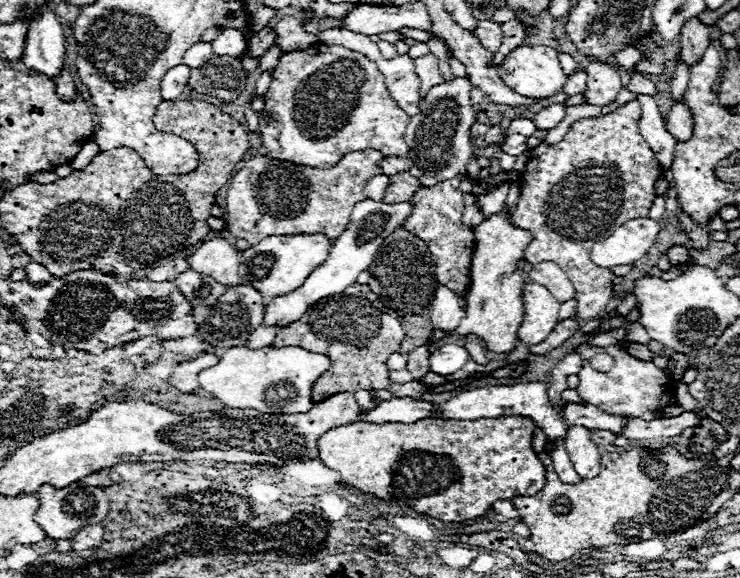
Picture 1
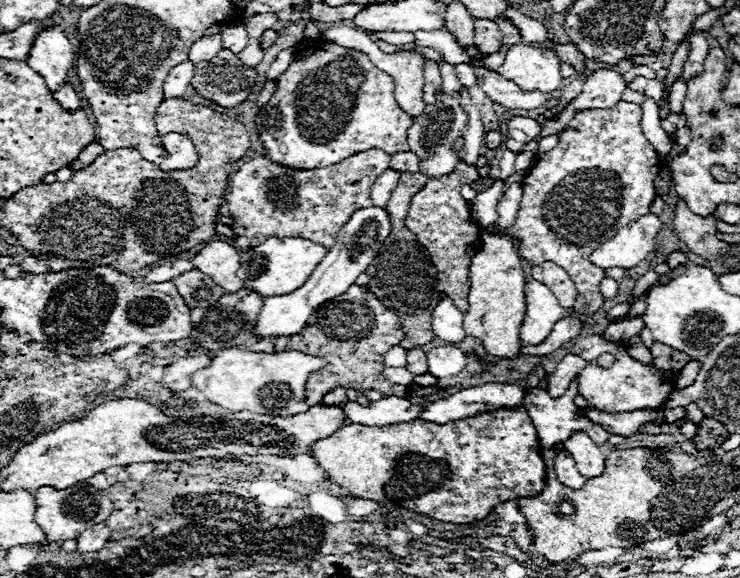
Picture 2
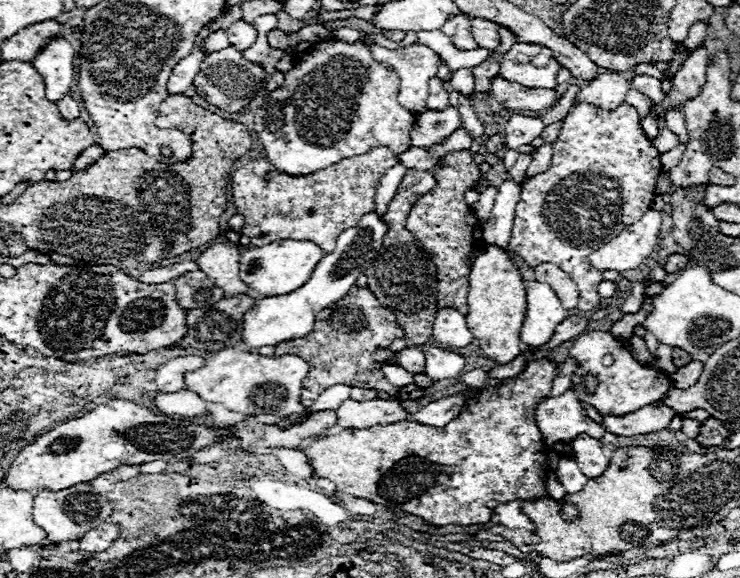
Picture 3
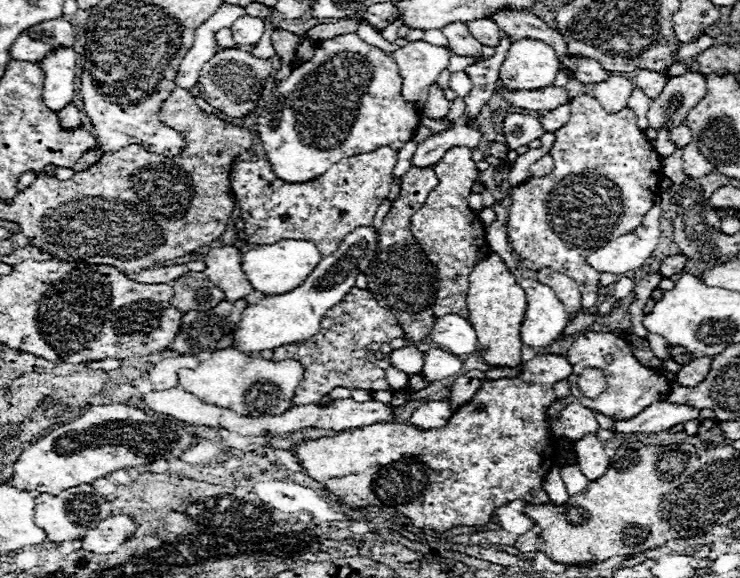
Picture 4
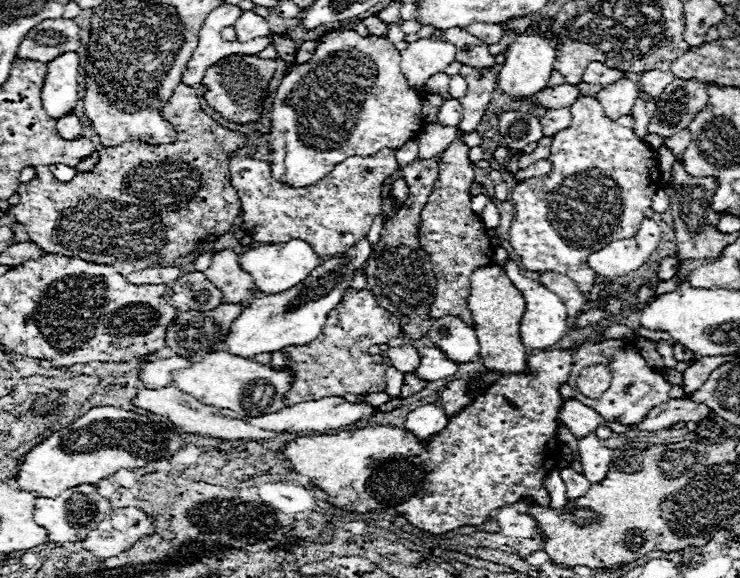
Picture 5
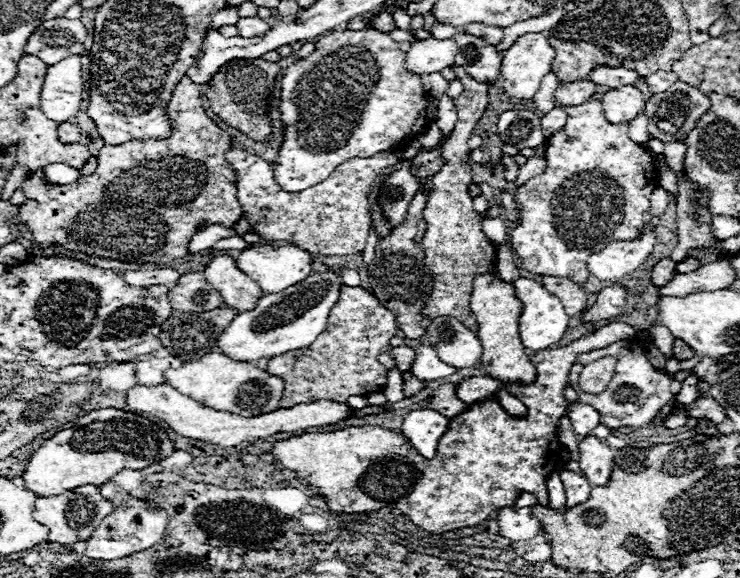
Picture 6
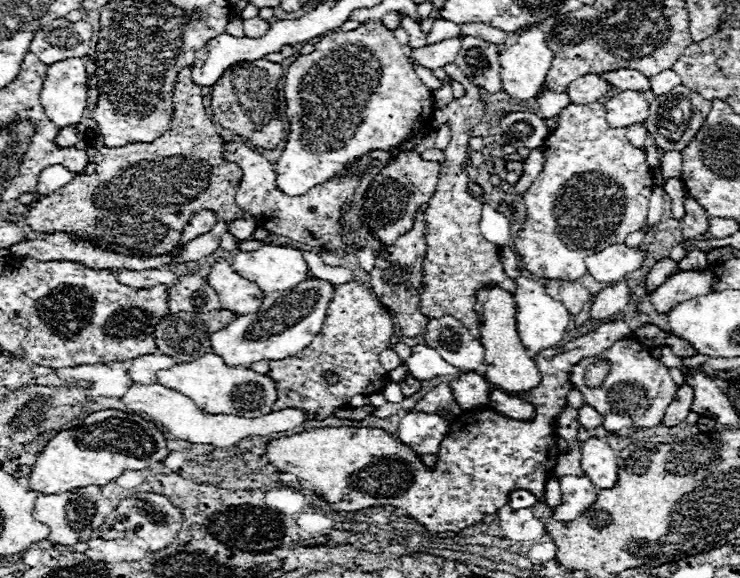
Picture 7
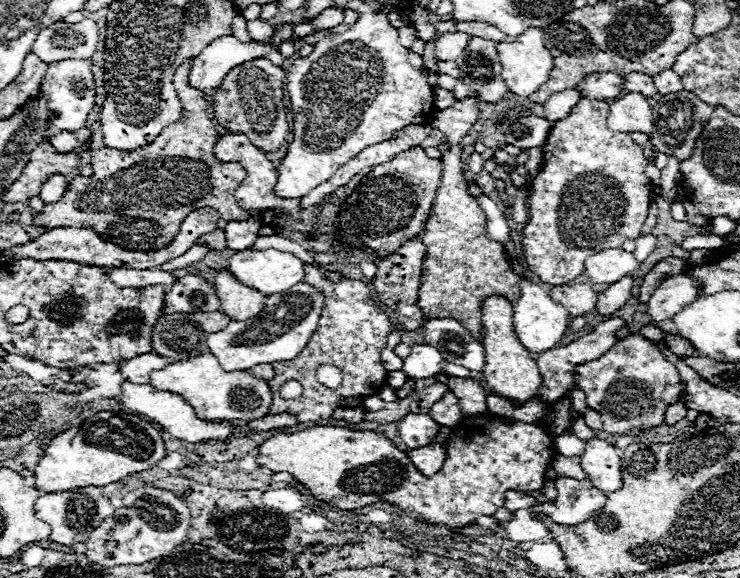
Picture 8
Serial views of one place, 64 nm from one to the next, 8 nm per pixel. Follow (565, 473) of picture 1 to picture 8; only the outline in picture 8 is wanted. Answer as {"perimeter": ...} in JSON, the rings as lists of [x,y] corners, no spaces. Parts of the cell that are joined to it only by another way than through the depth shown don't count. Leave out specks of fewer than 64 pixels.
{"perimeter":[[[558,478],[554,482],[558,498],[536,502],[530,510],[532,516],[544,514],[562,526],[576,526],[586,522],[596,510],[606,504],[606,494],[592,486],[590,480]]]}

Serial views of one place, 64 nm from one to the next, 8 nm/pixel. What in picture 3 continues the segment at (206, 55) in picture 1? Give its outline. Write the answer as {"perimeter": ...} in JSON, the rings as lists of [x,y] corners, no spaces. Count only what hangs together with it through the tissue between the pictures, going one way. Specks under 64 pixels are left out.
{"perimeter":[[[218,30],[218,32],[212,32],[206,40],[206,48],[208,52],[218,52],[218,50],[224,50],[230,46],[230,40],[226,36],[226,30]]]}

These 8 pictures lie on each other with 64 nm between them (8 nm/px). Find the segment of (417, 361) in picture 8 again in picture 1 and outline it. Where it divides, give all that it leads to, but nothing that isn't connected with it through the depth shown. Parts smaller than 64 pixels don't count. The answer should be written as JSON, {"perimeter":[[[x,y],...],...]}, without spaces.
{"perimeter":[[[456,344],[438,346],[430,354],[430,372],[436,372],[438,376],[454,374],[468,362],[468,358],[470,356],[464,346],[456,346]]]}

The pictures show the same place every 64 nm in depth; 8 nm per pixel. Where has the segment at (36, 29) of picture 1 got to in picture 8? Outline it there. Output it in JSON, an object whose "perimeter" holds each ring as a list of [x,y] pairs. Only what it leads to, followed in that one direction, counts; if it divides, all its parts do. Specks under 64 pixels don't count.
{"perimeter":[[[60,60],[48,66],[42,82],[42,90],[48,96],[48,106],[56,112],[54,128],[64,132],[76,132],[86,126],[90,110],[96,106],[96,84],[90,60]]]}

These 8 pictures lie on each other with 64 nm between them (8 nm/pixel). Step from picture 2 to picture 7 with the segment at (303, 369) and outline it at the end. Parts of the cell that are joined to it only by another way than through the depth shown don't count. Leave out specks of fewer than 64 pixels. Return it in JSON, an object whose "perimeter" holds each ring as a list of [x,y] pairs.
{"perimeter":[[[202,354],[192,362],[180,362],[168,370],[160,370],[156,374],[156,382],[192,398],[196,406],[208,414],[232,414],[242,418],[256,418],[272,412],[272,404],[276,402],[276,388],[270,376],[258,374],[244,366],[228,368],[224,360],[216,354]]]}

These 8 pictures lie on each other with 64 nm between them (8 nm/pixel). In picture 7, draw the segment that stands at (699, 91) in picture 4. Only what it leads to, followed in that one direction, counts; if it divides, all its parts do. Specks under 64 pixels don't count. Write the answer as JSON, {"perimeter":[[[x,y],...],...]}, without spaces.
{"perimeter":[[[678,86],[672,92],[656,96],[650,102],[650,116],[648,116],[648,120],[658,130],[648,130],[648,132],[654,136],[658,148],[682,152],[690,144],[690,140],[698,132],[698,128],[704,124],[704,120],[706,120],[706,116],[708,116],[710,110],[712,110],[712,104],[708,104],[708,100],[704,100],[700,94],[692,92],[686,86]]]}

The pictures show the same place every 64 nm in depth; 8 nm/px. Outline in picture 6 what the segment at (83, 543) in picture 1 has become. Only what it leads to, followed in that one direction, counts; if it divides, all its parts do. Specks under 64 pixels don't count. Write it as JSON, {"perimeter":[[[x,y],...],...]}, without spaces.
{"perimeter":[[[130,500],[118,506],[112,514],[108,514],[98,528],[94,528],[90,540],[86,540],[86,556],[96,560],[116,560],[126,558],[136,552],[148,550],[158,544],[166,534],[166,524],[170,516],[164,508],[148,508],[146,500]]]}

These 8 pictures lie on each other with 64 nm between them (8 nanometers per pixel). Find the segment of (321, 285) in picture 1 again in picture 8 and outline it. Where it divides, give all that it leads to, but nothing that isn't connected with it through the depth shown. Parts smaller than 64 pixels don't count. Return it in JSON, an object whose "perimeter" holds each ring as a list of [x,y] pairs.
{"perimeter":[[[300,282],[288,292],[268,296],[264,310],[258,316],[244,322],[230,322],[224,330],[208,336],[206,338],[208,350],[218,358],[220,366],[226,372],[250,370],[256,364],[294,360],[308,344],[312,332],[318,328],[322,306],[324,306],[322,294],[314,290],[310,284]]]}

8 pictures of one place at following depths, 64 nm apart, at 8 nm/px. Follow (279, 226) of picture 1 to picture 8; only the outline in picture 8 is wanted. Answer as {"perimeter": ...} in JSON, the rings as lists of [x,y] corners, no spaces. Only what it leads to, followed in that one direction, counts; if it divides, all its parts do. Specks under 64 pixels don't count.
{"perimeter":[[[226,132],[224,136],[218,138],[216,142],[216,148],[214,148],[214,156],[220,160],[220,162],[240,162],[244,168],[246,168],[246,190],[236,190],[234,192],[234,198],[236,198],[236,204],[242,206],[244,210],[254,210],[256,214],[260,214],[262,210],[266,208],[282,208],[282,210],[288,210],[290,216],[288,216],[288,222],[286,222],[286,230],[290,232],[306,232],[310,228],[310,222],[312,222],[312,214],[316,210],[316,206],[304,210],[304,212],[298,212],[298,200],[286,200],[286,198],[278,198],[274,194],[274,184],[276,184],[276,166],[266,158],[266,154],[256,148],[254,144],[250,144],[250,140],[242,134],[230,134]]]}

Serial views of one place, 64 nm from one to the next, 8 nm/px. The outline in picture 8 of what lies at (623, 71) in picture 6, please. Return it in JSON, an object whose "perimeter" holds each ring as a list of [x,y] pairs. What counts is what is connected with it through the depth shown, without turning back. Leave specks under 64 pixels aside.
{"perimeter":[[[630,72],[626,76],[624,88],[628,92],[640,92],[646,98],[660,98],[660,94],[656,90],[656,84],[654,84],[654,78],[646,76],[646,74],[640,74],[640,72]]]}

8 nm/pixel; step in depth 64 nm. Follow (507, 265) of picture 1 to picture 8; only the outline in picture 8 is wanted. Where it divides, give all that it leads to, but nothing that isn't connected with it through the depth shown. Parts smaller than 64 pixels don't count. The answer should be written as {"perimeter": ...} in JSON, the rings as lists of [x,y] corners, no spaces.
{"perimeter":[[[502,296],[486,298],[482,306],[482,344],[486,348],[484,380],[492,394],[508,398],[514,404],[524,404],[538,396],[542,386],[542,376],[534,356],[520,344],[512,326],[512,304]]]}

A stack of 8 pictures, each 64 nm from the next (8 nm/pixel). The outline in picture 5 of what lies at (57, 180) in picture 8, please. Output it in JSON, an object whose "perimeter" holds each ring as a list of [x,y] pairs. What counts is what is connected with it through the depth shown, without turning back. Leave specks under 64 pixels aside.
{"perimeter":[[[50,164],[48,168],[50,168],[50,172],[54,174],[54,178],[60,180],[60,182],[68,182],[68,180],[72,180],[72,178],[78,174],[76,168],[70,168],[70,166],[66,166],[66,164]]]}

